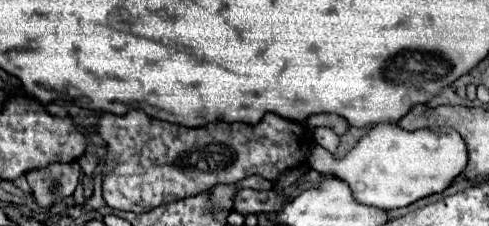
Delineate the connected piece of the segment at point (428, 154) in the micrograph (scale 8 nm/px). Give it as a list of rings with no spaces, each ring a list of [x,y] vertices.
[[[377,124],[359,144],[341,160],[335,160],[319,144],[309,152],[309,166],[319,174],[333,174],[345,180],[361,204],[383,210],[409,206],[425,196],[443,192],[467,164],[467,148],[453,128],[403,130],[399,124]]]

